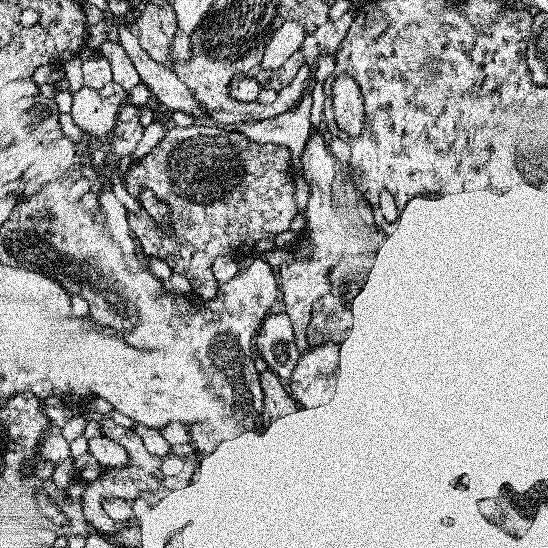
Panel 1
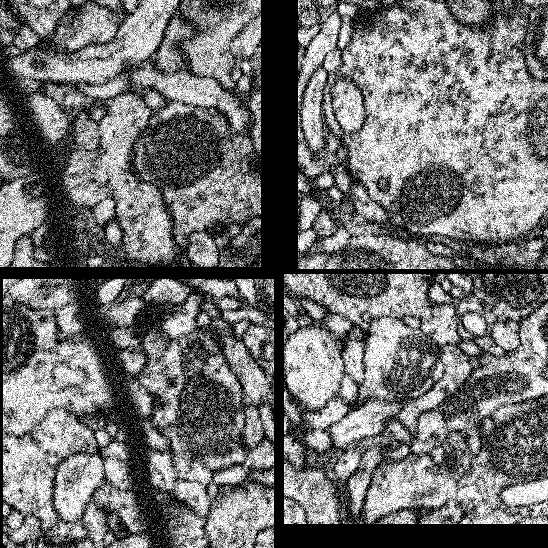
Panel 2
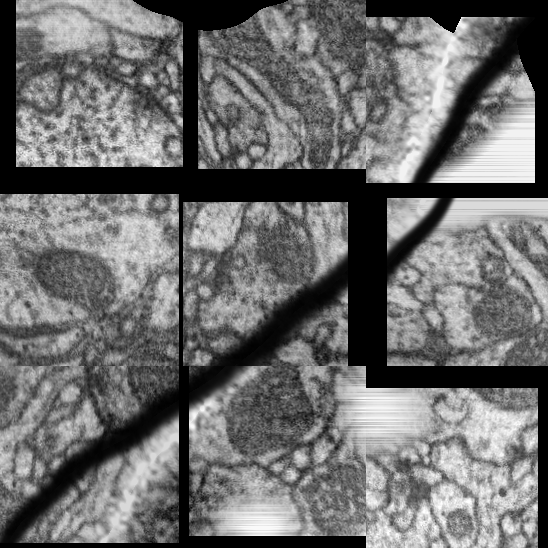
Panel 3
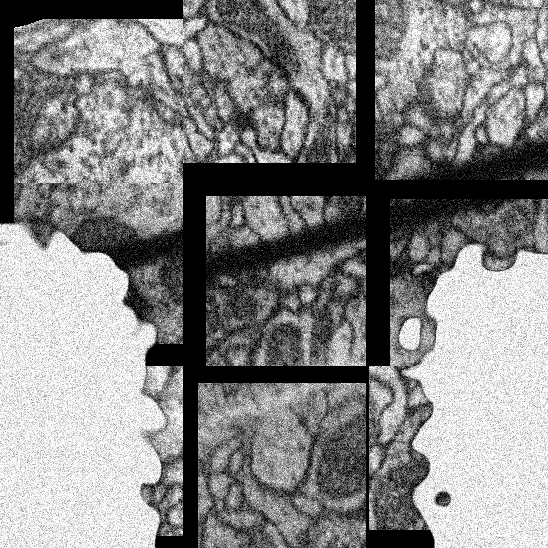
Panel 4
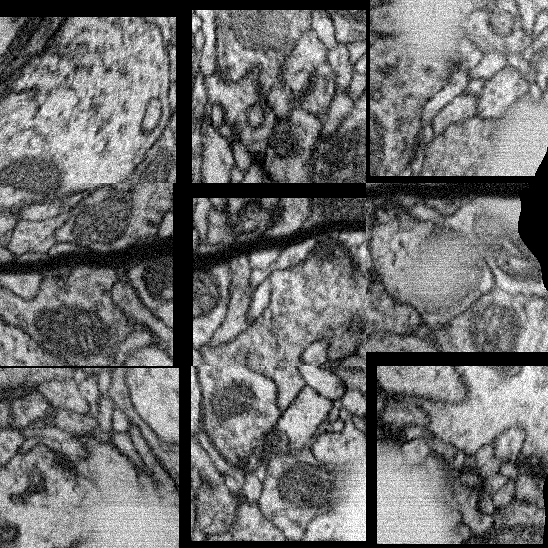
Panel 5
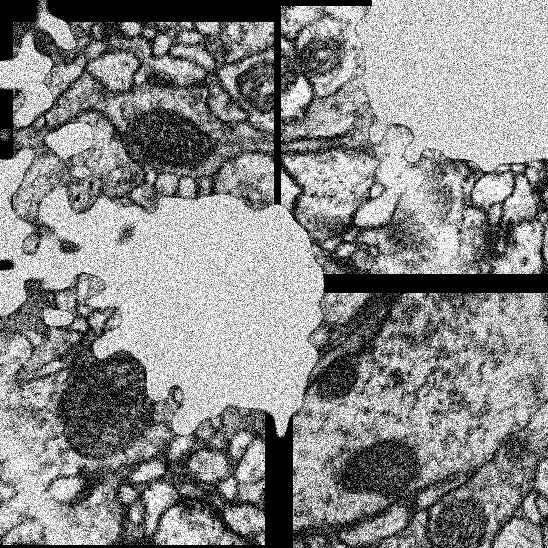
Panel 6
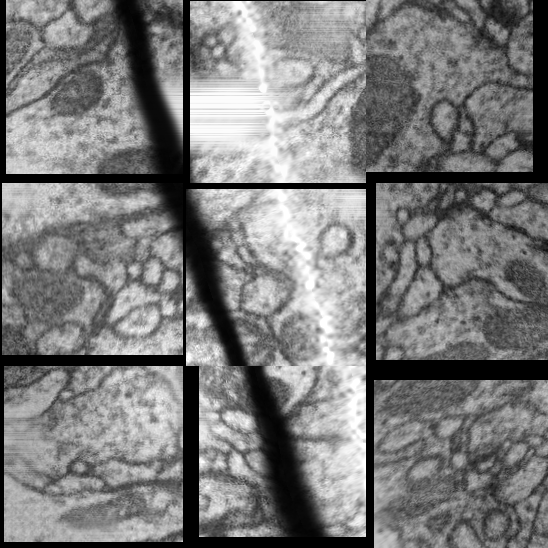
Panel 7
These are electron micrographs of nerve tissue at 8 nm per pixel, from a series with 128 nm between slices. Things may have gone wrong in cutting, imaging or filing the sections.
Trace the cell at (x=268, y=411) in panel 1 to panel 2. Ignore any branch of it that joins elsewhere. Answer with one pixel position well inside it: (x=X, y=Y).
(x=254, y=389)

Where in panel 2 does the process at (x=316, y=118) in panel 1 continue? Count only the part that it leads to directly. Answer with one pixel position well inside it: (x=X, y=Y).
(x=331, y=61)

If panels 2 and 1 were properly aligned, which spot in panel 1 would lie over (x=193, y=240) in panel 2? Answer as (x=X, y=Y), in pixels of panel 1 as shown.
(x=212, y=256)

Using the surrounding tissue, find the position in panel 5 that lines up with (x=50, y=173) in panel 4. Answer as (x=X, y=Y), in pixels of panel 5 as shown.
(x=35, y=73)

